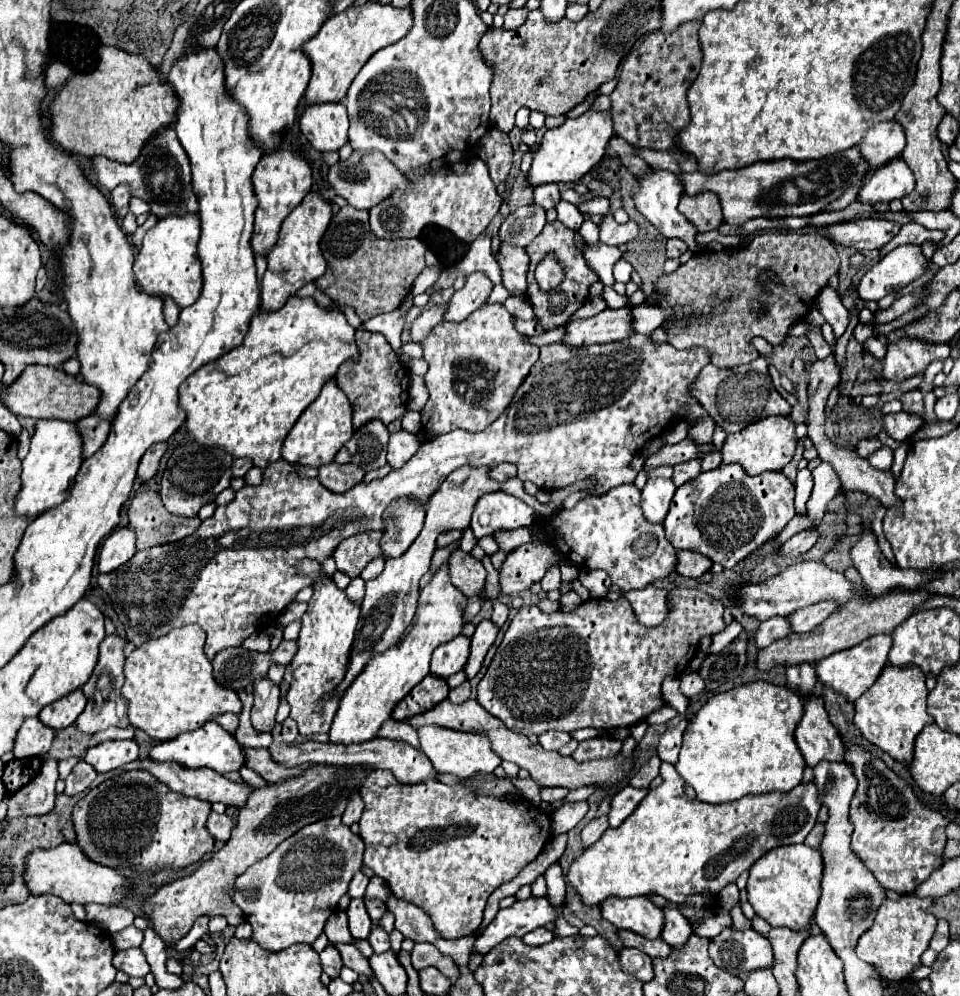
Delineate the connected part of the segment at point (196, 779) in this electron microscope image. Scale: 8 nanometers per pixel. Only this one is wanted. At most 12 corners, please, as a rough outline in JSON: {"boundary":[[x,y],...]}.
{"boundary":[[137,760],[173,792],[241,808],[251,786],[211,768]]}

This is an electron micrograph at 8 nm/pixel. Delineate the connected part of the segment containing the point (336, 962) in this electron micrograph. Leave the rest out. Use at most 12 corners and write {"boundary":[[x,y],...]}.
{"boundary":[[329,944],[319,954],[323,972],[337,978],[341,972],[339,950]]}

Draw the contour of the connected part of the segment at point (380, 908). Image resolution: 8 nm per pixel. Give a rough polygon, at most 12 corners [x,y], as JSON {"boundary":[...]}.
{"boundary":[[365,898],[367,912],[377,924],[387,912],[385,902]]}

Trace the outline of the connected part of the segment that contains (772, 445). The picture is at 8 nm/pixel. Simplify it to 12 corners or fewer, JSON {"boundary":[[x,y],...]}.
{"boundary":[[767,416],[729,434],[725,464],[755,476],[781,470],[797,436],[787,416]]}

